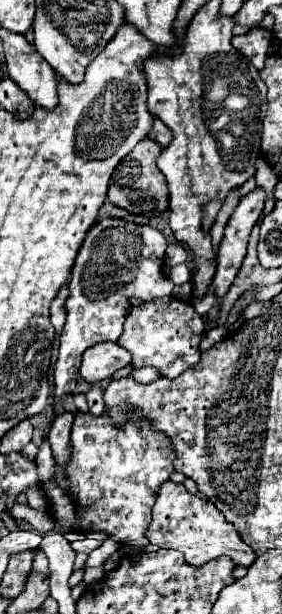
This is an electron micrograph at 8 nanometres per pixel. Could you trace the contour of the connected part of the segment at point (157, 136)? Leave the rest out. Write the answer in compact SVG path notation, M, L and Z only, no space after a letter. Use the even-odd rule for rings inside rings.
M160 119L154 121L154 127L152 127L152 131L148 133L148 137L150 137L152 141L160 143L162 147L166 147L166 145L172 141L172 133L170 133L170 129L168 129Z

